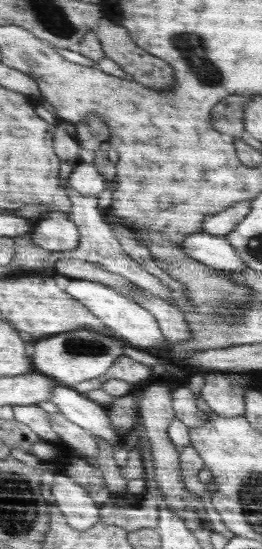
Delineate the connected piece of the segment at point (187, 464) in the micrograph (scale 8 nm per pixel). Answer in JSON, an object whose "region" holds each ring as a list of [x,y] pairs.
{"region":[[[188,446],[180,450],[179,469],[181,482],[184,488],[200,497],[206,508],[206,518],[210,522],[218,522],[218,511],[211,501],[211,494],[207,491],[205,476],[205,466],[198,451]]]}

